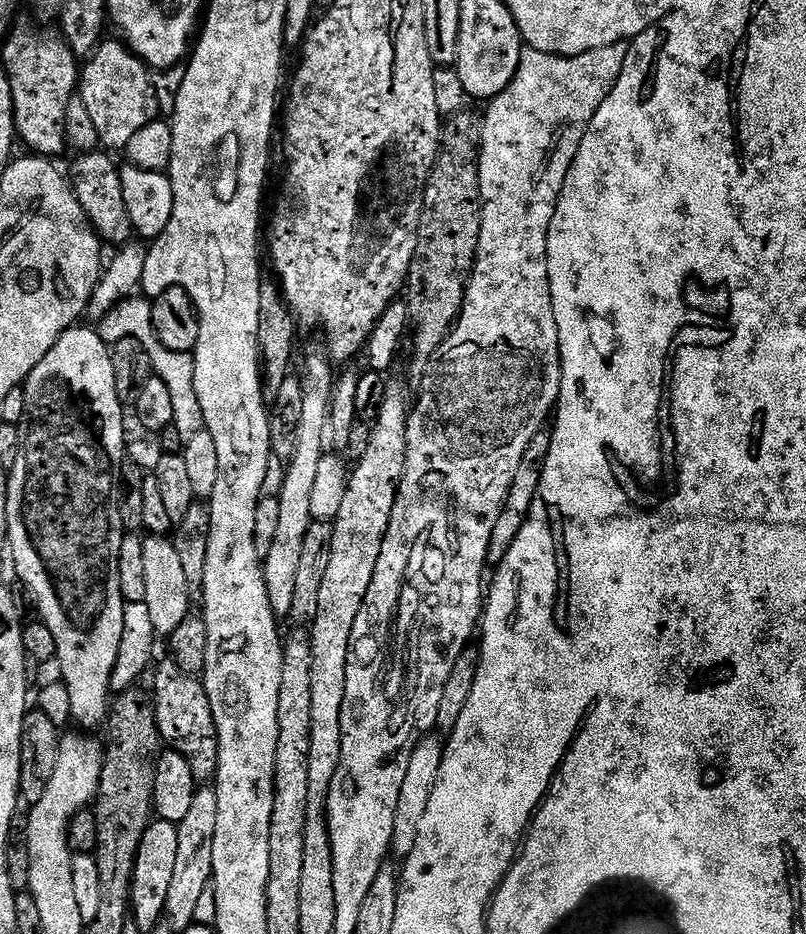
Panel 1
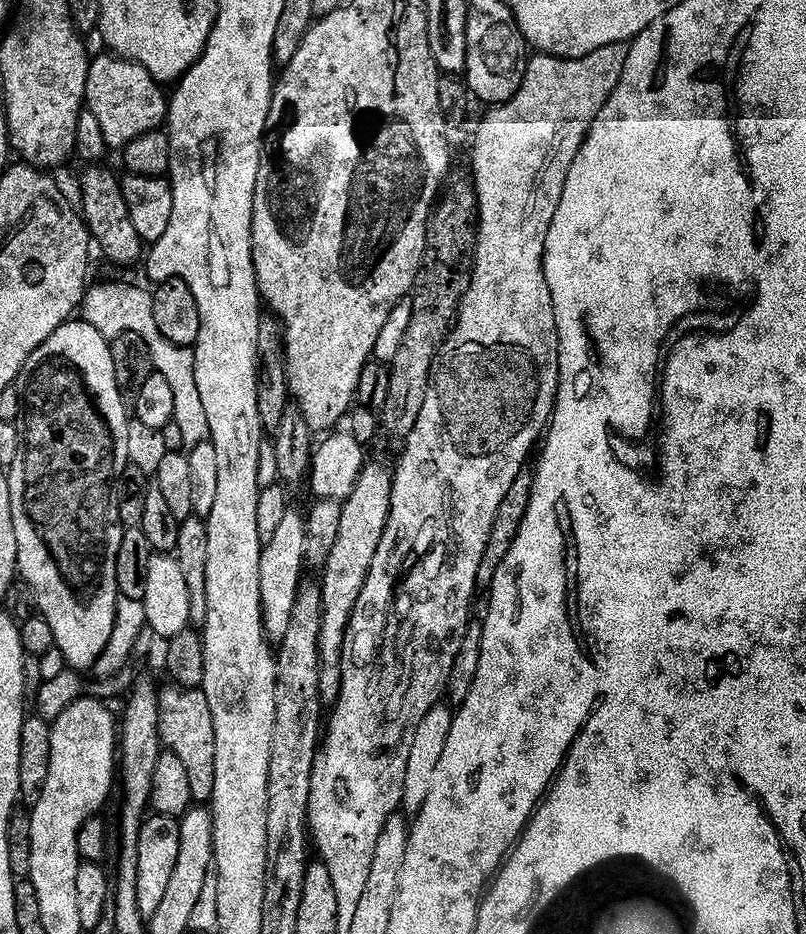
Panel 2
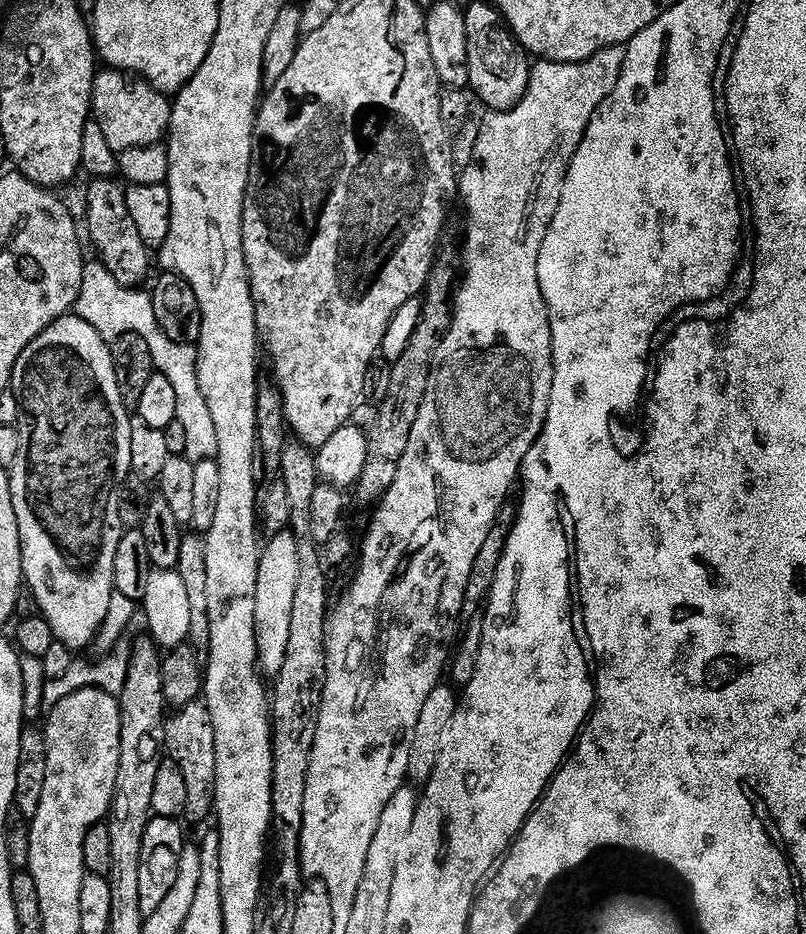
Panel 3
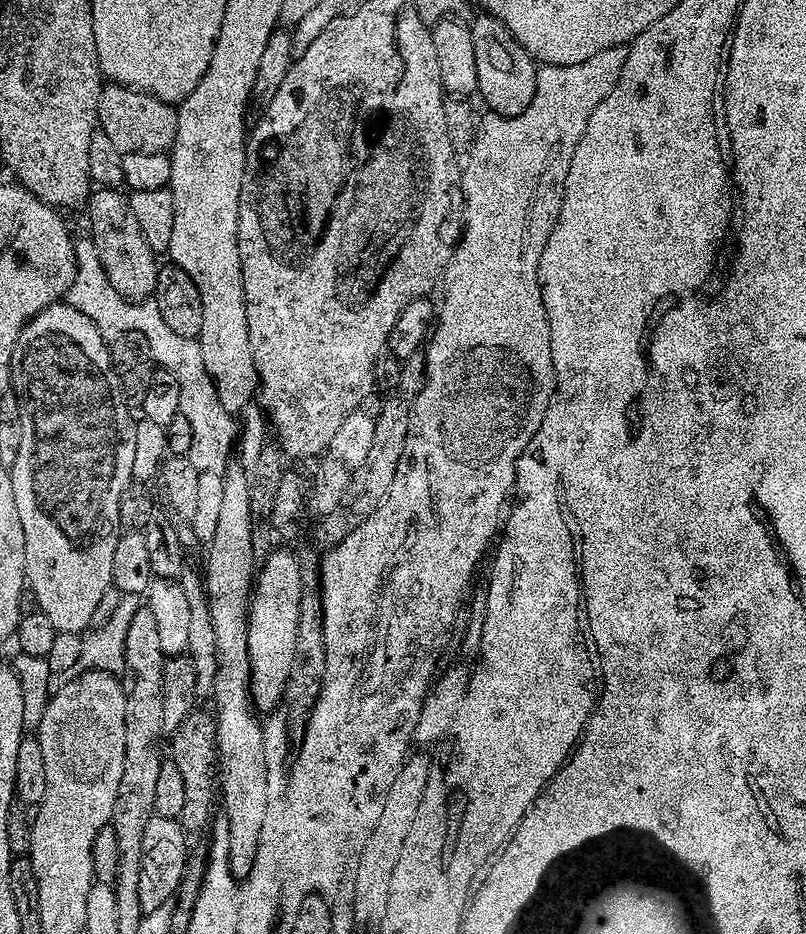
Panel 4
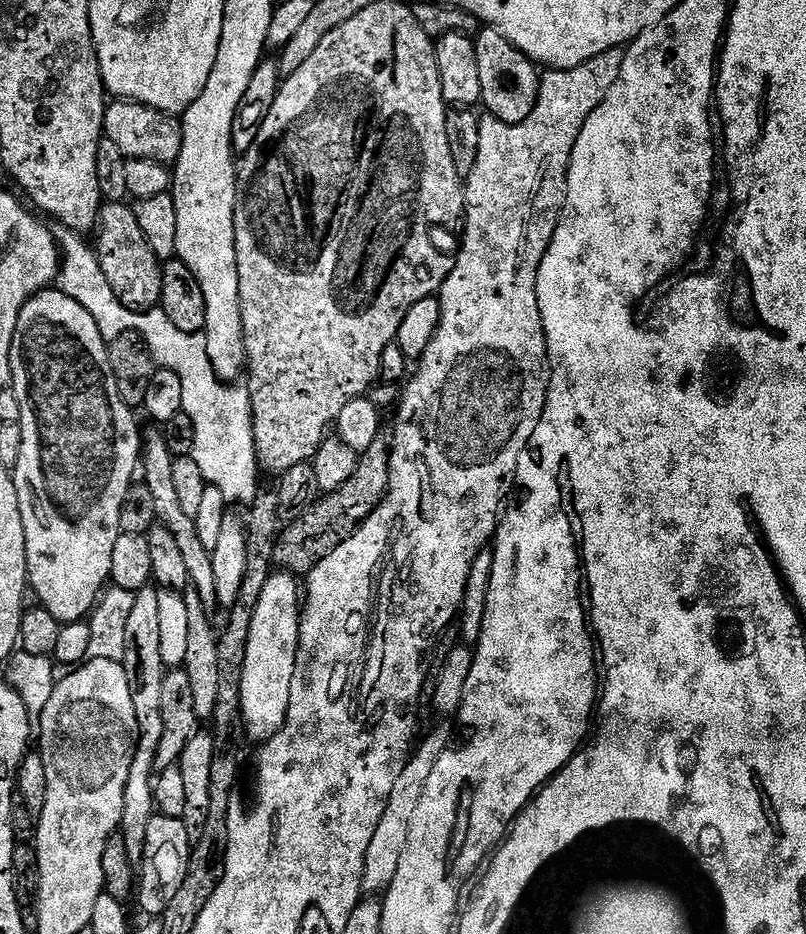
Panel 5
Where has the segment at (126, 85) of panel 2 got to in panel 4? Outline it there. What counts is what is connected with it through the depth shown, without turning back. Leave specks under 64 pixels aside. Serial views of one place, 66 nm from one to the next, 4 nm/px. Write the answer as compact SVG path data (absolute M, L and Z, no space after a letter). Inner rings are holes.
M109 83L100 99L99 131L114 142L114 147L122 155L168 154L178 138L179 111L173 105L154 98L148 92L138 92L123 84Z

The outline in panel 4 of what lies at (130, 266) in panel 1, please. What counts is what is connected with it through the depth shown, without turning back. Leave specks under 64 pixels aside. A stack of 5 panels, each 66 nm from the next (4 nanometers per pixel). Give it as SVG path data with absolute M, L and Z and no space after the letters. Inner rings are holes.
M91 238L76 240L76 281L72 283L66 300L74 310L86 314L86 318L94 321L109 342L117 340L121 332L127 331L141 332L146 334L146 338L150 338L150 350L159 367L174 374L174 378L178 378L178 386L182 386L180 411L186 418L190 418L190 426L194 426L194 446L190 459L196 463L196 468L201 473L223 473L229 467L228 459L236 444L236 424L232 421L233 413L222 406L216 384L206 370L206 362L200 359L199 343L176 336L174 330L166 326L155 302L131 304L126 298L122 298L122 294L118 294L118 290L110 286L110 278L106 278L106 270L102 270L98 250Z

